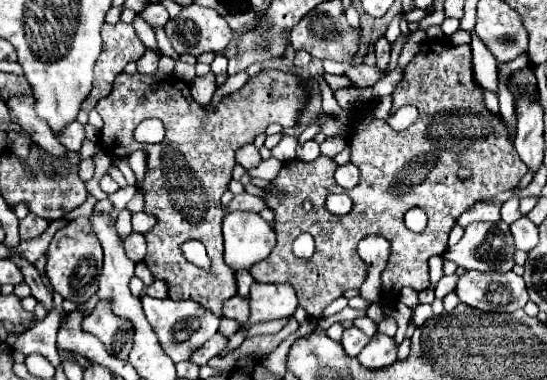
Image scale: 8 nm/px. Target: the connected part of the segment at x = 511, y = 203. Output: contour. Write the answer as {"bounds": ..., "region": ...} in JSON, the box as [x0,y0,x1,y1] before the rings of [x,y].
{"bounds":[501,196,521,224],"region":[[[513,196],[513,198],[509,198],[503,204],[503,208],[501,208],[501,220],[507,222],[507,224],[513,224],[519,218],[521,218],[521,212],[519,212],[519,196]]]}

